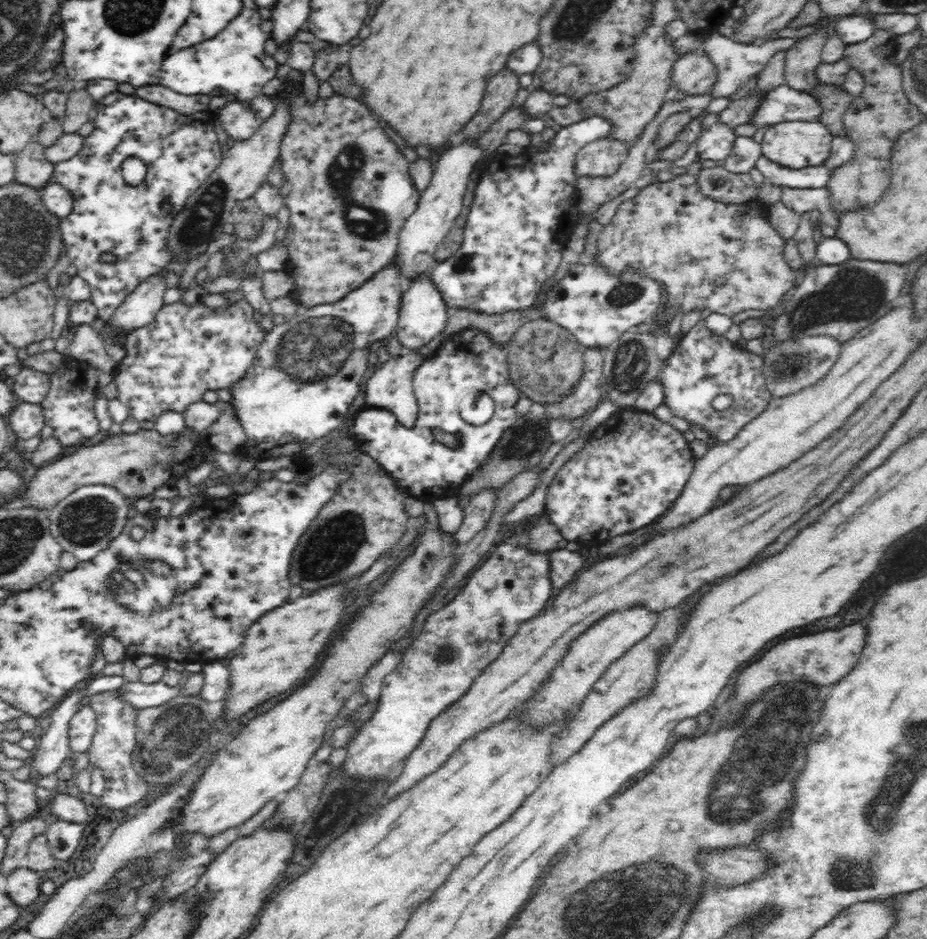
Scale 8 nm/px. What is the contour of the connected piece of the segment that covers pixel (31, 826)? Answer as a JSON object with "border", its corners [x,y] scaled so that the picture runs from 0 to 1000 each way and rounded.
{"border":[[[35,871],[14,878],[14,886],[9,892],[5,911],[1,918],[1,929],[9,931],[15,925],[27,923],[32,897],[43,888],[49,888],[50,883],[49,873],[44,871]]]}

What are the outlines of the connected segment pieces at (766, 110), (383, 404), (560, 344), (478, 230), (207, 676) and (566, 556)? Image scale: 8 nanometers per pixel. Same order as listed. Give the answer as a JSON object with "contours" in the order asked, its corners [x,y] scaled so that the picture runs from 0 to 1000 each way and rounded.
{"contours":[[[[839,92],[826,100],[812,126],[807,129],[816,140],[843,130],[876,130],[887,119],[880,104],[871,97],[862,98],[850,92]]],[[[436,375],[428,381],[421,381],[395,406],[394,428],[396,433],[408,433],[428,443],[429,449],[443,455],[450,446],[452,432],[446,416],[446,400],[464,377]]],[[[575,338],[558,350],[551,363],[553,386],[548,387],[548,398],[554,410],[560,412],[562,422],[587,432],[603,429],[628,403],[630,379],[626,375],[627,368],[613,350],[591,340]]],[[[636,124],[606,135],[595,151],[586,151],[578,162],[578,170],[574,170],[583,173],[583,196],[578,192],[574,196],[563,192],[557,198],[552,194],[559,185],[552,183],[550,190],[546,181],[520,184],[511,200],[496,264],[462,291],[483,327],[540,335],[565,332],[574,326],[585,302],[595,296],[604,283],[611,249],[615,249],[618,244],[615,241],[619,241],[602,217],[606,217],[606,211],[621,211],[624,200],[617,196],[624,194],[620,166],[632,153],[658,146],[662,132],[659,126]]],[[[239,703],[222,706],[217,716],[220,721],[220,729],[214,739],[216,744],[222,748],[242,745],[248,732],[248,715],[246,715],[244,706]]],[[[612,585],[593,586],[592,588],[595,591],[593,617],[600,625],[608,625],[619,619],[619,614],[630,605],[633,596],[625,588]]]]}

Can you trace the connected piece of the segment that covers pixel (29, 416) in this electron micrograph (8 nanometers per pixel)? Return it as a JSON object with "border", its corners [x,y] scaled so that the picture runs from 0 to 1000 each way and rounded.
{"border":[[[42,429],[18,430],[10,441],[9,454],[22,469],[40,464],[47,453],[46,436]]]}

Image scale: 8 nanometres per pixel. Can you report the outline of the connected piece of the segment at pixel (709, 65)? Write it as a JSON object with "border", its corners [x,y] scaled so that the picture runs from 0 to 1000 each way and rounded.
{"border":[[[739,58],[728,66],[727,73],[724,77],[724,99],[737,100],[737,103],[746,103],[750,101],[762,101],[772,91],[773,76],[770,67],[764,63],[764,60],[751,60],[751,58]]]}

